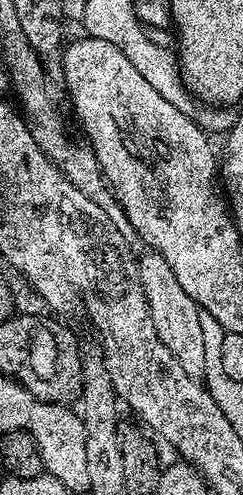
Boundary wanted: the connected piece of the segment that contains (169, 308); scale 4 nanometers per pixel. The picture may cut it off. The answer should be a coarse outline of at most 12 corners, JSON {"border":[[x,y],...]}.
{"border":[[156,253],[137,259],[159,341],[204,380],[201,308]]}

